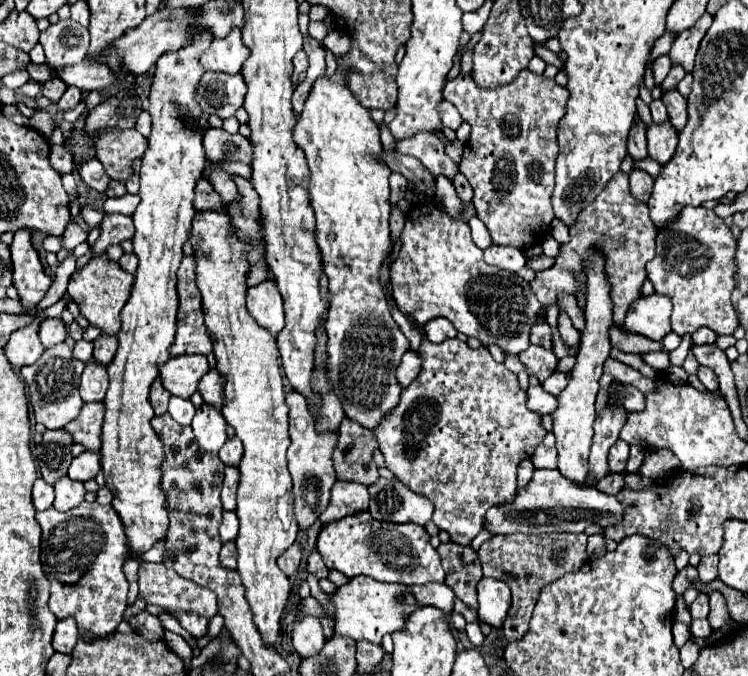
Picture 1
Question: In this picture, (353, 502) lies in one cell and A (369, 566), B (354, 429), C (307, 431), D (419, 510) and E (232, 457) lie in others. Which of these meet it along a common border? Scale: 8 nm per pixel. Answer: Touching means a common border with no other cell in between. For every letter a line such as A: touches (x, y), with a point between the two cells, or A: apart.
A: touches (345, 517)
B: touches (352, 482)
C: touches (329, 500)
D: touches (369, 498)
E: apart

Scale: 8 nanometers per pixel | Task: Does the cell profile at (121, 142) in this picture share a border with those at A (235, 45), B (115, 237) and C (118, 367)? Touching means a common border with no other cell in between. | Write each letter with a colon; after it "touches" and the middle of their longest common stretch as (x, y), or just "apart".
A: apart
B: apart
C: touches (146, 148)

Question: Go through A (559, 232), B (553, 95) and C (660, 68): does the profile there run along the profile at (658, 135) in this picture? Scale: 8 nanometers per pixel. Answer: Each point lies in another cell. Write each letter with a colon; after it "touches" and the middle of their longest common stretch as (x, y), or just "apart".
A: apart
B: apart
C: apart

